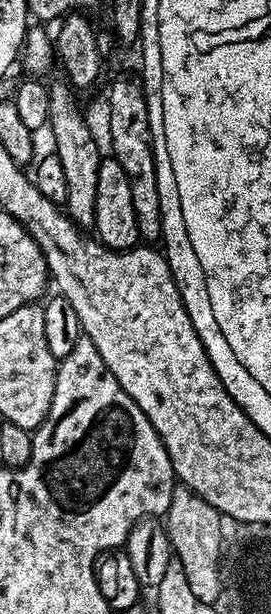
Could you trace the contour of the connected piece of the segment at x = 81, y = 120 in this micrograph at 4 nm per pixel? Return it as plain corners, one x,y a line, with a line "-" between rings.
60,79
49,86
50,120
48,133
54,136
52,151
64,166
64,179
68,183
68,195
64,202
64,212
71,217
79,230
93,230
96,219
96,182
100,180
100,163
104,156
98,150
98,141
78,106
79,94
65,80

